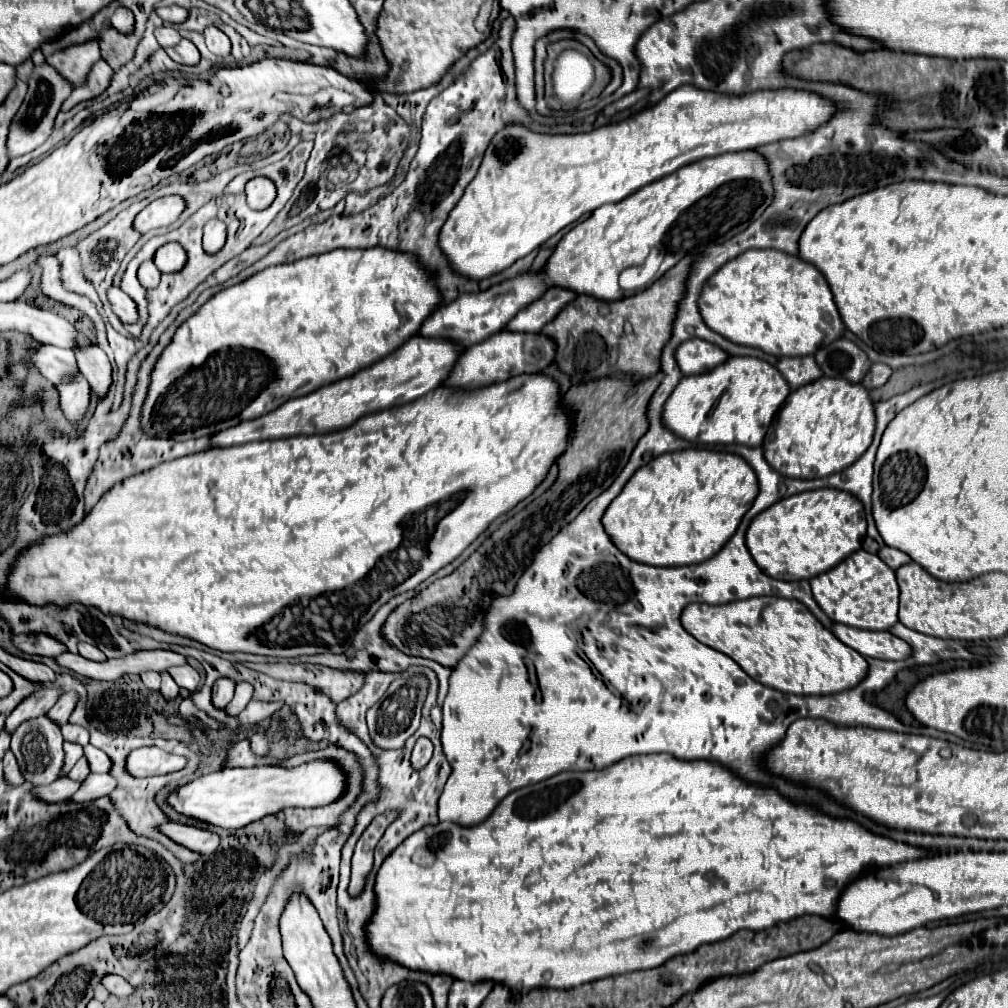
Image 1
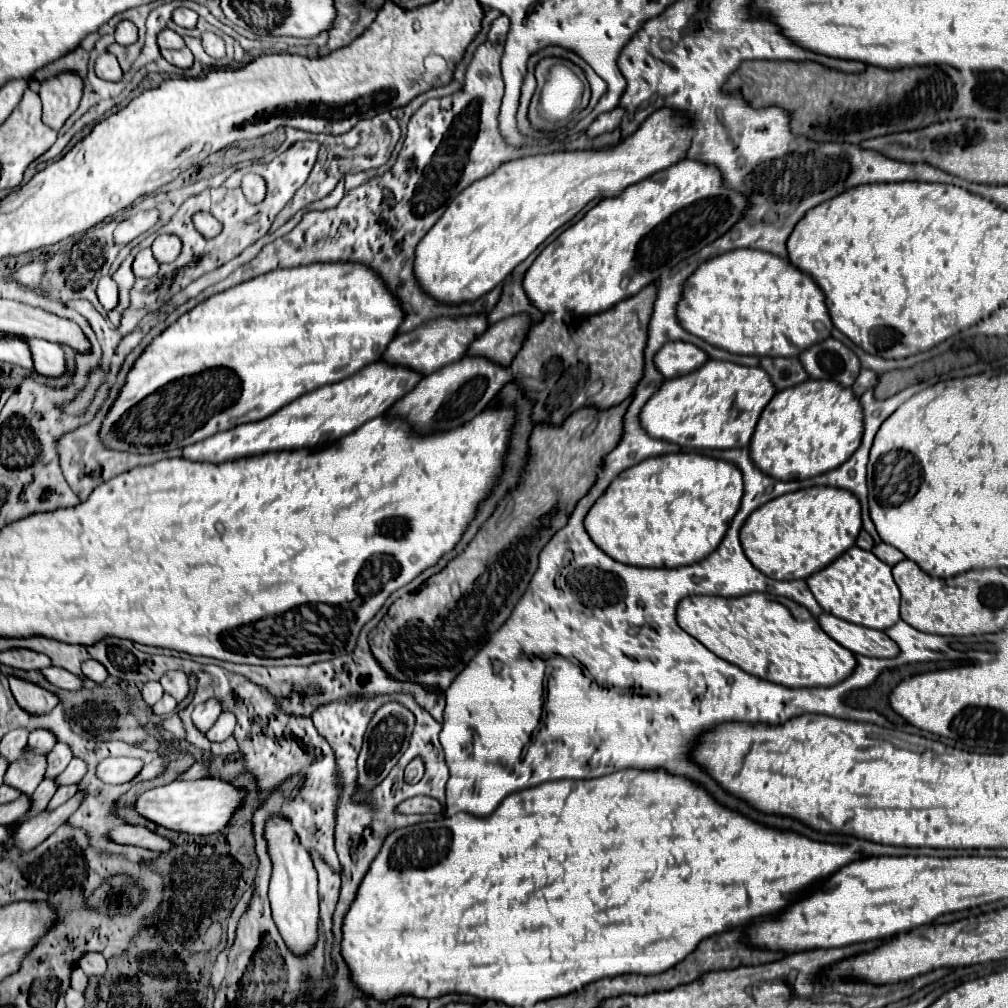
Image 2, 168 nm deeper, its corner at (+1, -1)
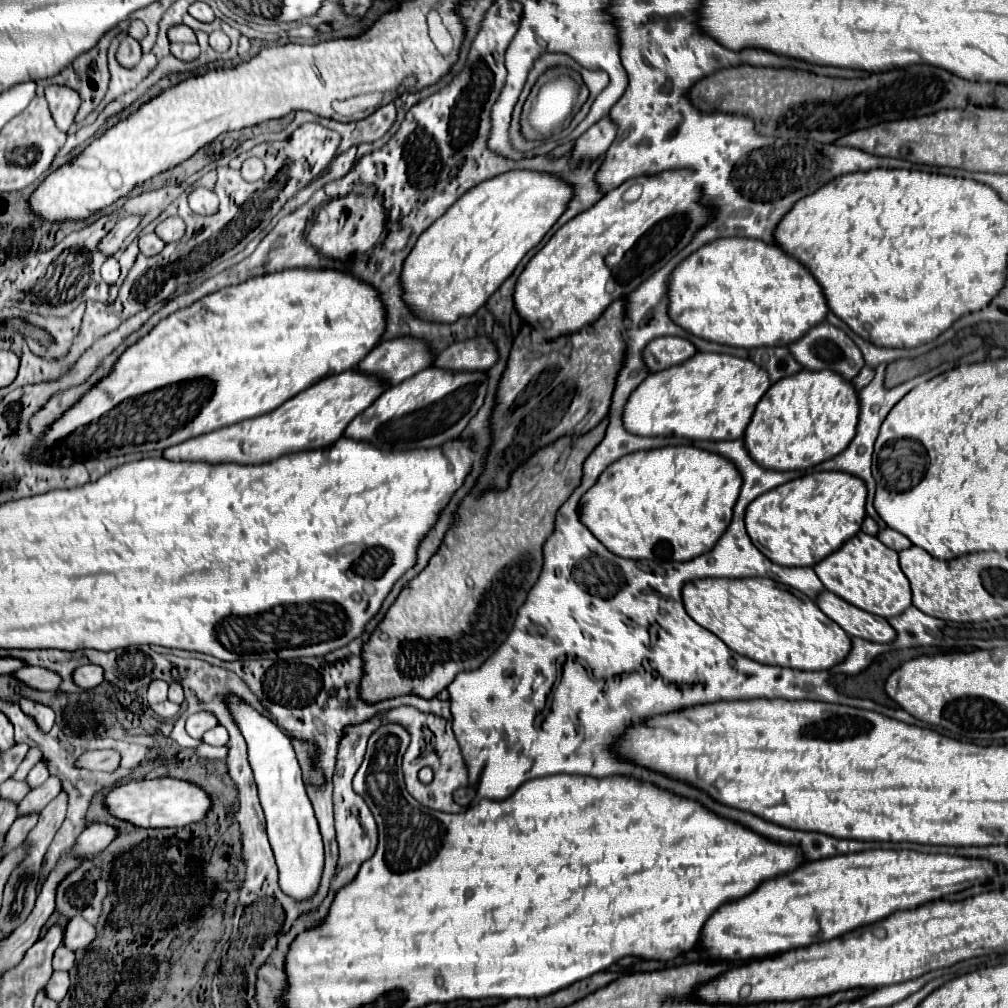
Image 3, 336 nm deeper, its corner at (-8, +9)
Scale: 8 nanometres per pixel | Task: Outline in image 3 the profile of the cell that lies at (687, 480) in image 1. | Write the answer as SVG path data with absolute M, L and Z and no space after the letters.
M695 446L639 450L619 458L601 472L597 482L581 496L579 518L589 528L589 532L615 556L631 560L655 558L659 562L685 562L709 552L721 538L731 522L741 484L741 474L733 466L733 462L719 454Z

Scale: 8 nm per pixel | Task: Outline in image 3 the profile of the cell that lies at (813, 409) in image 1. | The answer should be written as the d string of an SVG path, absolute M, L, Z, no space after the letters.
M801 370L771 384L745 428L745 448L769 470L807 470L849 446L857 432L857 390L831 370Z

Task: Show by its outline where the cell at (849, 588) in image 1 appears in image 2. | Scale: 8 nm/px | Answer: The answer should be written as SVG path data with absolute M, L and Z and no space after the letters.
M852 546L830 566L812 574L806 582L824 612L848 620L852 624L860 624L874 630L886 630L900 620L900 592L890 570L892 568L880 562L872 552Z

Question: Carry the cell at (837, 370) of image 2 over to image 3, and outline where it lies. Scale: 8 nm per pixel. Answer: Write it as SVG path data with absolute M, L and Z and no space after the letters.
M829 322L813 326L805 336L801 336L801 340L789 344L789 352L799 364L803 364L805 370L833 370L841 374L845 380L853 380L865 366L861 350L853 344L853 340L843 330L831 326Z

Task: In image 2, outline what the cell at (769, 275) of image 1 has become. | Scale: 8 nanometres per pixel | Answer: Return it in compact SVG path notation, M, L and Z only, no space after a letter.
M730 250L706 260L684 284L684 296L678 302L678 320L684 330L712 346L734 354L773 358L798 357L812 344L824 342L834 328L826 308L826 298L814 278L792 266L786 258L762 250Z

